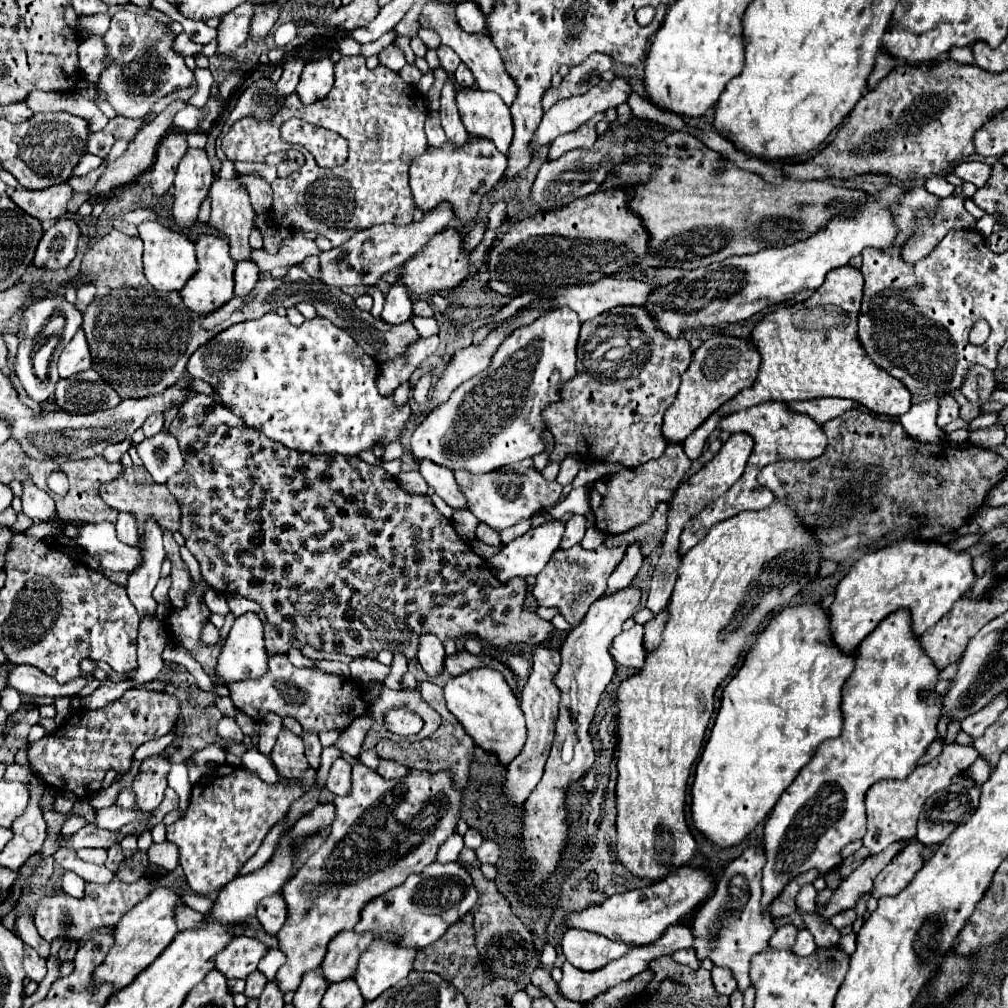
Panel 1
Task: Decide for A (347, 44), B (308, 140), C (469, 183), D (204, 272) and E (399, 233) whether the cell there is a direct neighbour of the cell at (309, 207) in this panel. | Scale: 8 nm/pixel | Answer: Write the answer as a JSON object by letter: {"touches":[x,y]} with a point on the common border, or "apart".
{"A":{"touches":[348,55]},"B":{"touches":[324,128]},"C":{"touches":[408,178]},"D":"apart","E":{"touches":[372,226]}}

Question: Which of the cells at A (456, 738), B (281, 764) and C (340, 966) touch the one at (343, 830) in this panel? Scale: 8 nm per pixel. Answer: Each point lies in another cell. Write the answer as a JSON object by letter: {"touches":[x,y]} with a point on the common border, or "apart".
{"A":{"touches":[437,772]},"B":"apart","C":{"touches":[328,945]}}

